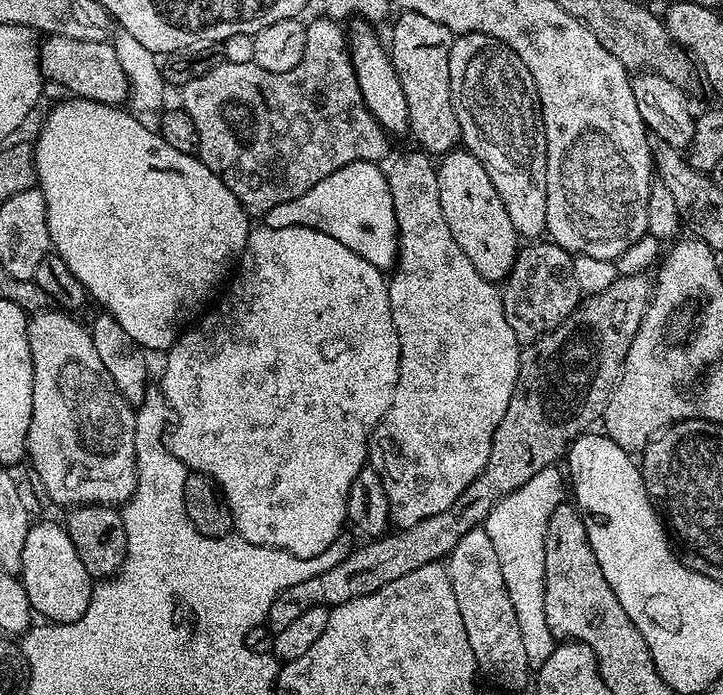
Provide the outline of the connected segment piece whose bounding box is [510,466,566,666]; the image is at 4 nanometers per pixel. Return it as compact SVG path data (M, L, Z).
M553 466L542 470L542 474L534 474L530 482L514 490L516 495L516 588L511 590L510 602L514 602L514 614L518 617L518 630L522 630L522 642L528 655L529 665L532 666L544 664L546 658L550 658L550 654L555 650L558 641L552 635L550 626L546 622L546 598L540 600L540 592L520 592L520 580L528 580L528 576L536 576L536 572L528 572L528 568L540 568L540 520L544 520L544 516L552 516L557 506L565 503L564 480L566 484L565 473L559 467Z

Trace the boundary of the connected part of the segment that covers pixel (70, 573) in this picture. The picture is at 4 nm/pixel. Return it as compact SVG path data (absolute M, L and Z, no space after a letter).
M40 520L29 527L26 546L22 548L22 566L19 577L32 603L37 617L53 624L73 624L86 614L90 606L94 579L86 572L85 566L75 550L67 527L52 520Z

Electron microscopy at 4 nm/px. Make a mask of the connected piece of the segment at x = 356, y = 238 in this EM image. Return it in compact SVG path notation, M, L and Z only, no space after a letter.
M371 160L350 162L350 166L334 170L334 174L322 178L322 182L310 186L306 194L298 194L298 198L290 198L290 202L274 206L274 210L264 215L262 224L265 228L294 226L330 234L330 238L342 242L342 246L354 250L354 254L366 258L370 266L381 270L391 269L395 265L396 255L400 253L394 198L379 163Z

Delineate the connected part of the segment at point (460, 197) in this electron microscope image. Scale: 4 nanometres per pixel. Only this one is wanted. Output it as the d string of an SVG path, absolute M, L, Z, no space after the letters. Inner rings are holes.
M457 146L439 157L436 173L438 174L438 202L442 202L442 214L446 218L446 226L450 226L450 234L454 234L454 242L462 246L466 258L474 262L474 270L478 270L482 278L493 282L506 281L515 264L518 237L514 230L514 222L510 222L510 214L506 214L506 206L502 206L502 198L498 190L494 190L494 182L490 182L490 174L486 174L486 166L478 162L473 152L469 152L463 146Z

